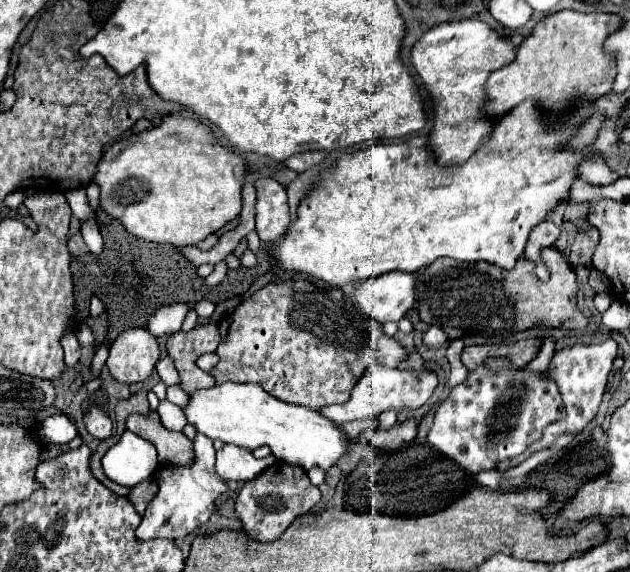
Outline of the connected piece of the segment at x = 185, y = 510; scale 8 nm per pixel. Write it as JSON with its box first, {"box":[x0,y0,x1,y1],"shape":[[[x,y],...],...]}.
{"box":[135,434,229,540],"shape":[[[197,434],[195,438],[195,458],[191,466],[173,466],[161,464],[155,472],[155,480],[159,492],[155,494],[153,502],[149,502],[141,524],[135,530],[137,540],[153,540],[153,538],[167,538],[177,540],[189,536],[195,528],[205,524],[211,514],[215,512],[215,502],[223,494],[227,494],[229,486],[217,472],[215,472],[215,448],[211,438]]]}

